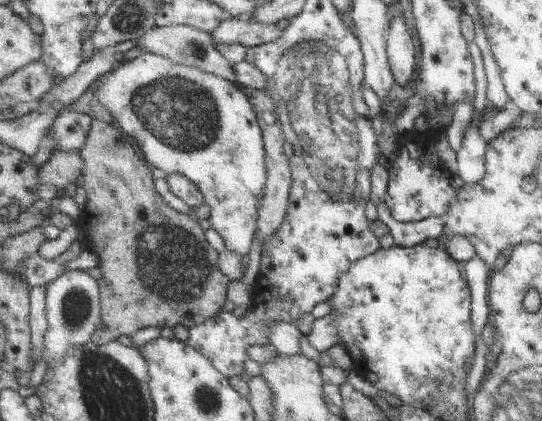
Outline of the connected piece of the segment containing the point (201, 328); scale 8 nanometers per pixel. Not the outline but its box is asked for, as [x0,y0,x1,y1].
[188,308,272,378]

